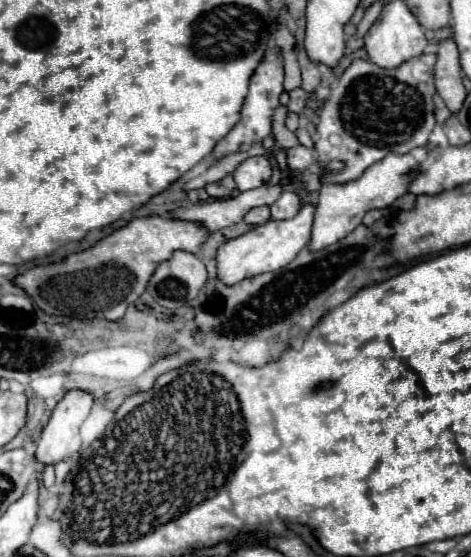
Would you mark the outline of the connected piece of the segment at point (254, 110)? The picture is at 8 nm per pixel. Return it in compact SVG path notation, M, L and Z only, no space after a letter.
M278 54L278 58L274 62L266 62L262 60L260 66L256 68L252 80L250 80L250 92L246 96L246 102L242 106L242 120L232 128L232 132L220 140L214 148L216 156L224 156L224 154L232 154L240 150L240 144L254 144L254 142L262 142L266 136L270 136L272 132L272 114L276 110L276 106L280 104L278 98L282 94L282 82L284 82L284 64L282 64L282 56Z

